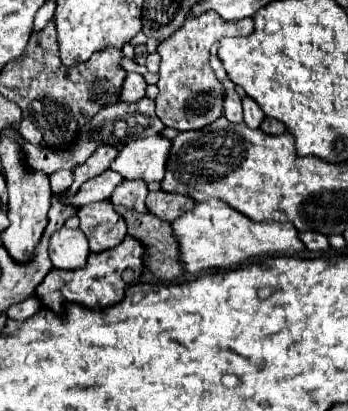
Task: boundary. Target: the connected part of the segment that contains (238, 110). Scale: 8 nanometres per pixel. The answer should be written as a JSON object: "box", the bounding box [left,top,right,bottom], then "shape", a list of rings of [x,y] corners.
{"box":[223,74,243,124],"shape":[[[227,74],[223,78],[223,84],[227,88],[227,98],[225,98],[225,118],[231,120],[233,124],[241,124],[243,122],[243,108],[241,108],[241,96],[233,90],[231,80],[227,80]]]}

